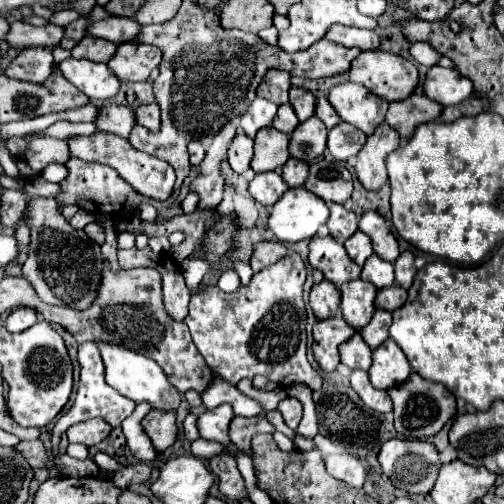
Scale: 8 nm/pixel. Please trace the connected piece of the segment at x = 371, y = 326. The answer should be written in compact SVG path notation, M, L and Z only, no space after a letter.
M376 310L372 320L360 328L360 336L364 338L364 342L370 346L370 348L378 348L386 338L388 338L388 328L390 328L390 322L392 322L392 314L388 314L388 310Z

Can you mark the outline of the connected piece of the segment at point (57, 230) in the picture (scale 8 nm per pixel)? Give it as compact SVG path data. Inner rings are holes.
M30 198L24 210L24 222L30 228L30 248L28 260L22 266L22 274L32 282L36 294L54 306L68 306L84 310L94 304L102 280L104 258L100 246L88 238L84 230L74 230L64 216L58 212L58 202L54 198Z

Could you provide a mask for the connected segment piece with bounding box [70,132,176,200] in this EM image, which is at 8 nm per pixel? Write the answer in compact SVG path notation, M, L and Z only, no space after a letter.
M96 132L92 136L78 136L78 138L72 138L70 152L72 152L72 156L76 156L80 160L90 160L90 162L100 162L100 164L112 166L128 184L132 184L140 194L144 194L148 198L166 200L172 194L174 180L176 180L174 168L164 160L158 160L150 154L136 150L126 138L120 138L120 136L108 134L108 132Z

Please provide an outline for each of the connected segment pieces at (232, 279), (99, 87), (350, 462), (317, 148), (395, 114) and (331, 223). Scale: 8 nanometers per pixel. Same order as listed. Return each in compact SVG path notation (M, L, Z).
M226 272L218 280L218 288L222 292L234 292L234 290L238 290L238 286L240 286L240 280L238 280L238 274L236 272Z
M68 58L58 64L64 78L72 82L80 92L84 92L90 100L106 100L114 98L120 90L120 80L112 74L106 64Z
M332 454L326 458L326 470L346 482L352 488L362 488L366 482L364 476L364 466L360 464L360 460L356 460L354 456L346 456L346 454Z
M316 116L308 118L306 122L300 122L298 128L290 134L290 156L310 162L326 150L326 136L328 128L316 120Z
M412 94L406 100L392 102L386 112L386 122L396 128L402 142L408 142L418 124L438 120L442 106L434 100L428 100L424 94Z
M330 204L330 218L328 218L328 224L326 226L330 228L330 236L336 242L344 244L358 230L358 218L346 206Z

